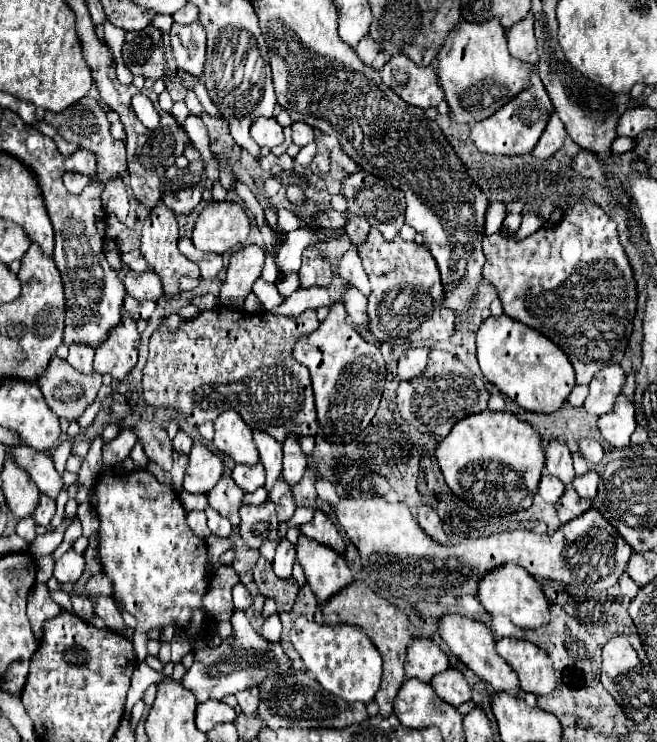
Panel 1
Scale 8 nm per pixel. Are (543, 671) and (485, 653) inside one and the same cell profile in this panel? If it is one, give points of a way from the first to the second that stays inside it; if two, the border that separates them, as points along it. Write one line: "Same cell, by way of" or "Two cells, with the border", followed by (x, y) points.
Two cells, with the border (496, 639), (496, 651), (506, 660), (506, 663), (510, 665), (511, 670), (514, 670), (516, 672), (516, 675), (518, 676), (520, 689), (523, 692)

